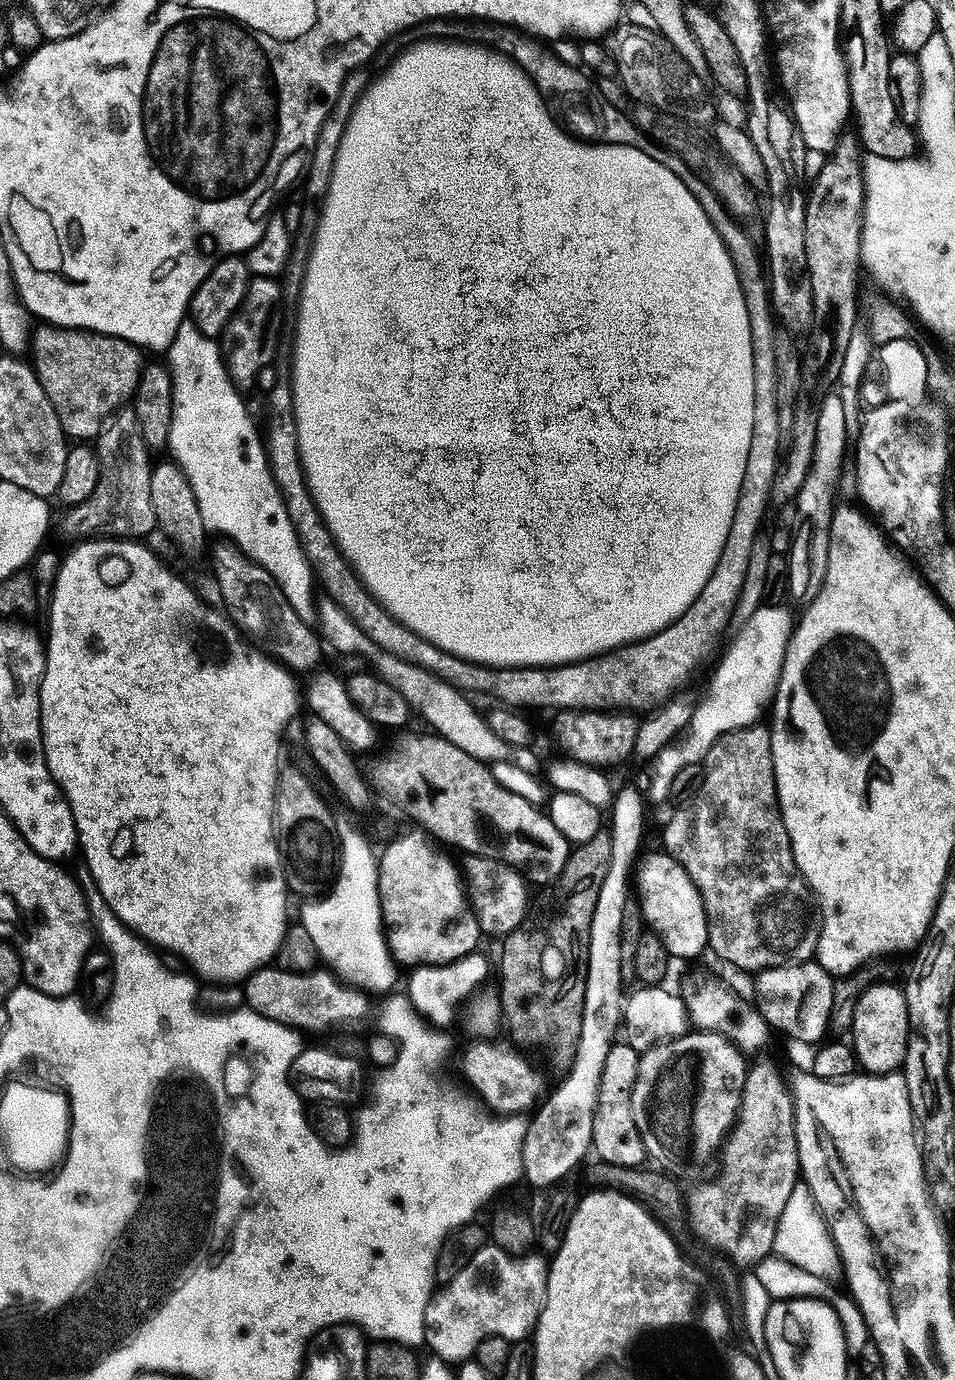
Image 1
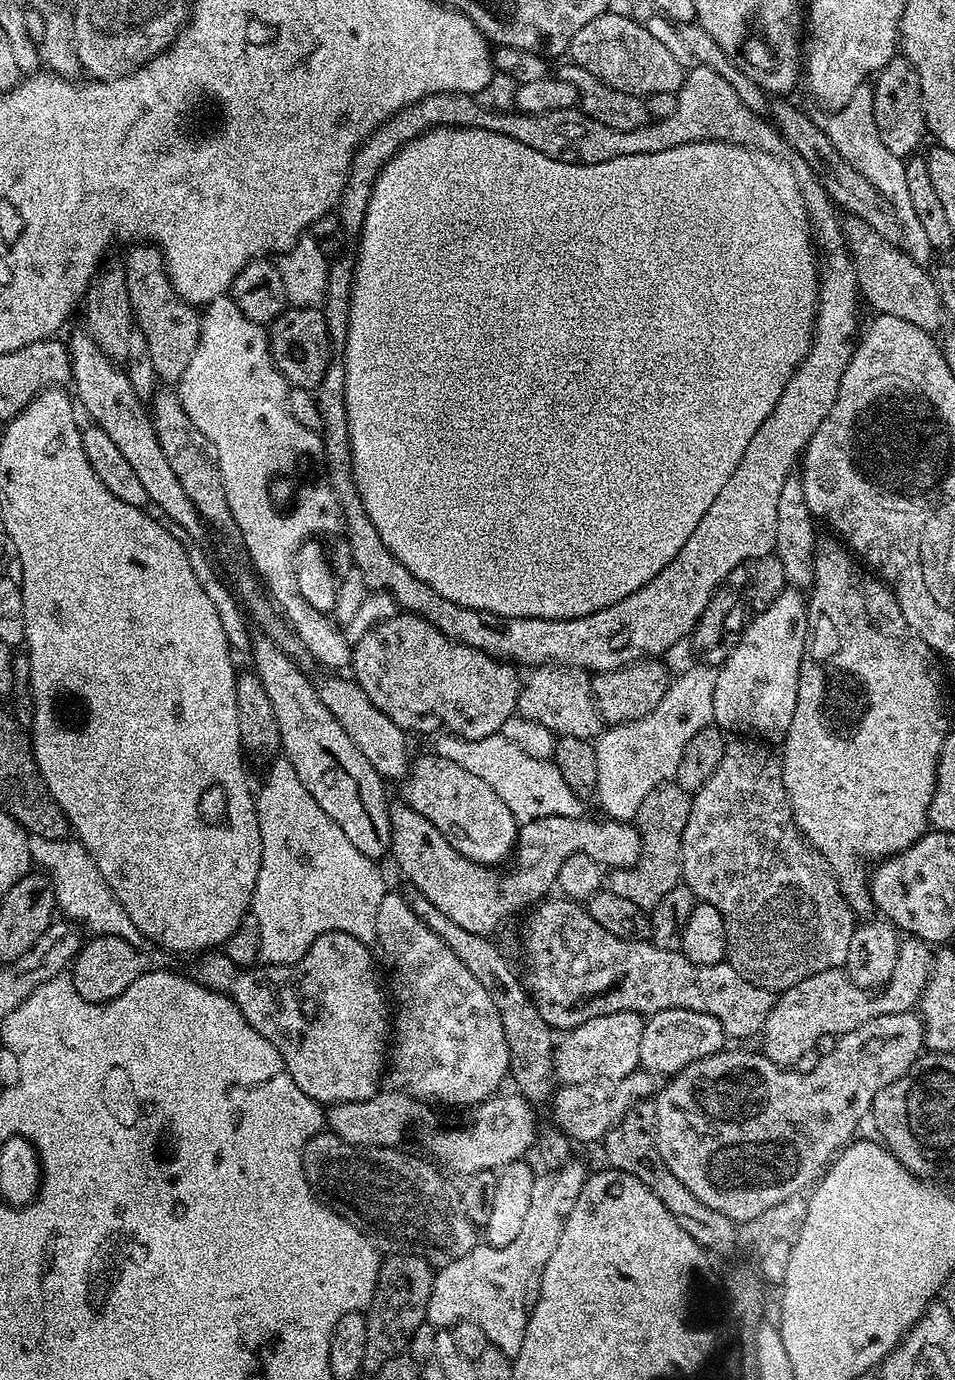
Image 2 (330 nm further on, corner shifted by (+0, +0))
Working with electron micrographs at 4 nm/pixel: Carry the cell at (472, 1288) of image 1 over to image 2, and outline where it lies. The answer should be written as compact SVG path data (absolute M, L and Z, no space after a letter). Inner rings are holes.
M569 1158L560 1167L544 1170L544 1173L540 1172L535 1177L530 1193L529 1210L523 1219L522 1230L514 1242L501 1248L494 1248L487 1242L481 1243L472 1248L470 1254L443 1265L433 1275L427 1323L440 1330L448 1330L462 1320L469 1320L477 1323L485 1331L489 1344L502 1350L502 1354L515 1358L520 1353L532 1307L540 1296L540 1283L546 1270L546 1262L550 1262L550 1254L554 1254L554 1246L558 1246L558 1238L562 1238L566 1218L570 1210L574 1210L574 1202L578 1202L578 1194L582 1194L582 1186L590 1175L589 1169L584 1169L583 1162L576 1159Z

